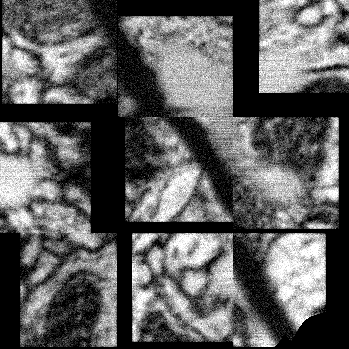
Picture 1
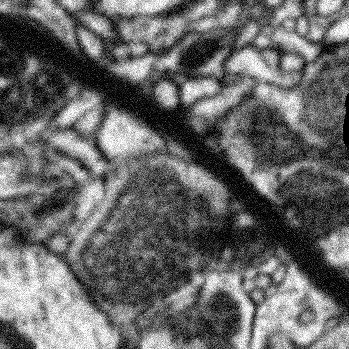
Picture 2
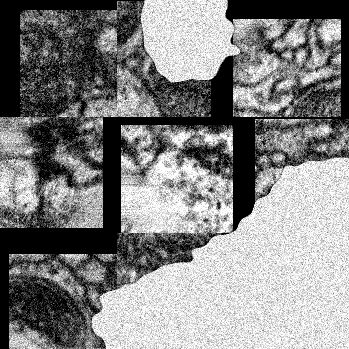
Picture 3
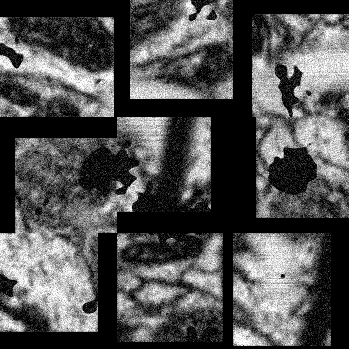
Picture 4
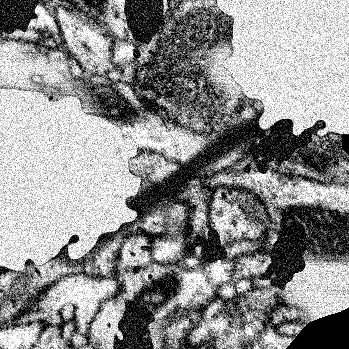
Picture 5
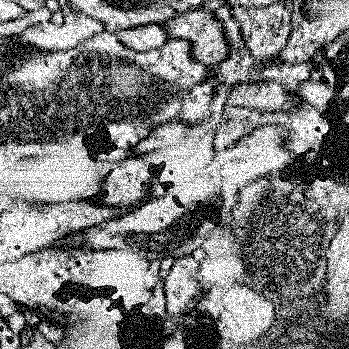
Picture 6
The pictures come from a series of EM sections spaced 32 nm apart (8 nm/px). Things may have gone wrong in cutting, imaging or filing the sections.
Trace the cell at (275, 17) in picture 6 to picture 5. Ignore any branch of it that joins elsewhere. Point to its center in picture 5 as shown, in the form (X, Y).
(234, 213)

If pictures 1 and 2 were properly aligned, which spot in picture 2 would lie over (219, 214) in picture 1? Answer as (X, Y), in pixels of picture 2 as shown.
(132, 161)

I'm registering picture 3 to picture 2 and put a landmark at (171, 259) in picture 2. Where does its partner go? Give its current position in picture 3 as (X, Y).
(48, 90)

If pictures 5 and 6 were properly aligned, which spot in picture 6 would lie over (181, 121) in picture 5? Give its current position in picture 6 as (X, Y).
(239, 188)

